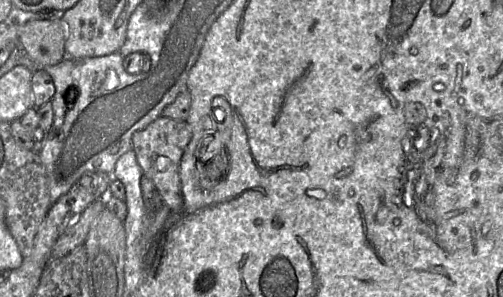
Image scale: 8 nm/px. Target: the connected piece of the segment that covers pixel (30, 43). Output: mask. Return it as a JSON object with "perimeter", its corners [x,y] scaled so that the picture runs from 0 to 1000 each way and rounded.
{"perimeter":[[[115,57],[54,74],[38,101],[38,135],[74,226],[107,222],[129,195],[131,91]]]}

